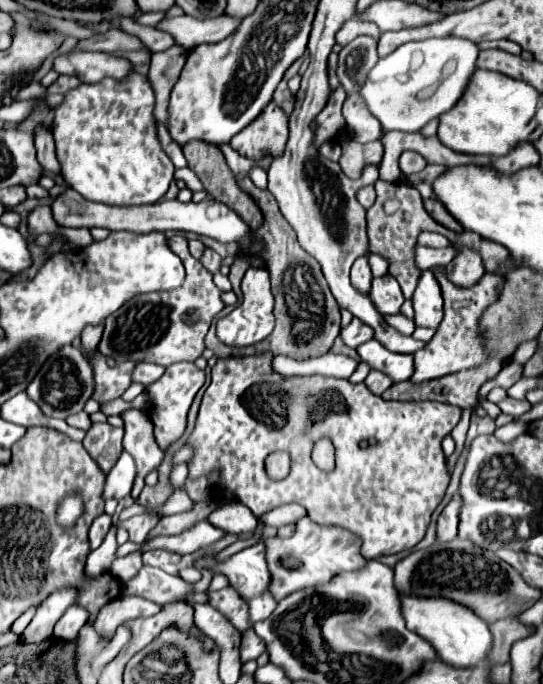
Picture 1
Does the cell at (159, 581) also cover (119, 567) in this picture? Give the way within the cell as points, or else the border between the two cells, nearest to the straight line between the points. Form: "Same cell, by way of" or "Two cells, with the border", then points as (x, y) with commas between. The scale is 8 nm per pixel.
Two cells, with the border (120, 582), (127, 582), (128, 580), (134, 578), (134, 576), (136, 576), (136, 574), (140, 572), (140, 568), (142, 568), (142, 566), (144, 565)

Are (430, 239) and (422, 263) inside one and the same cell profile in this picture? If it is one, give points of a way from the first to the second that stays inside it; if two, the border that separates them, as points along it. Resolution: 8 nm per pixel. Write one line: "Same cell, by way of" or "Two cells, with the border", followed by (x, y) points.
Two cells, with the border (417, 244), (422, 244), (423, 246), (428, 246), (429, 248), (437, 249), (448, 248), (450, 244)

